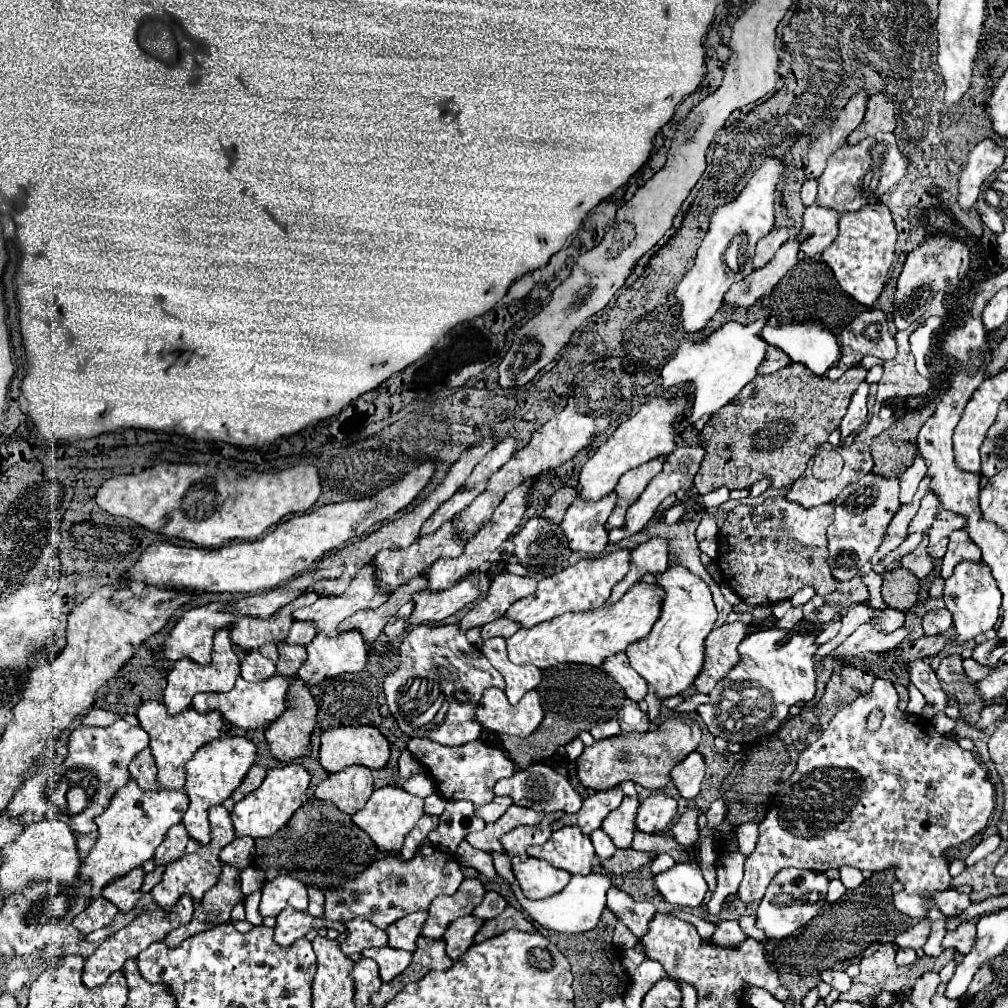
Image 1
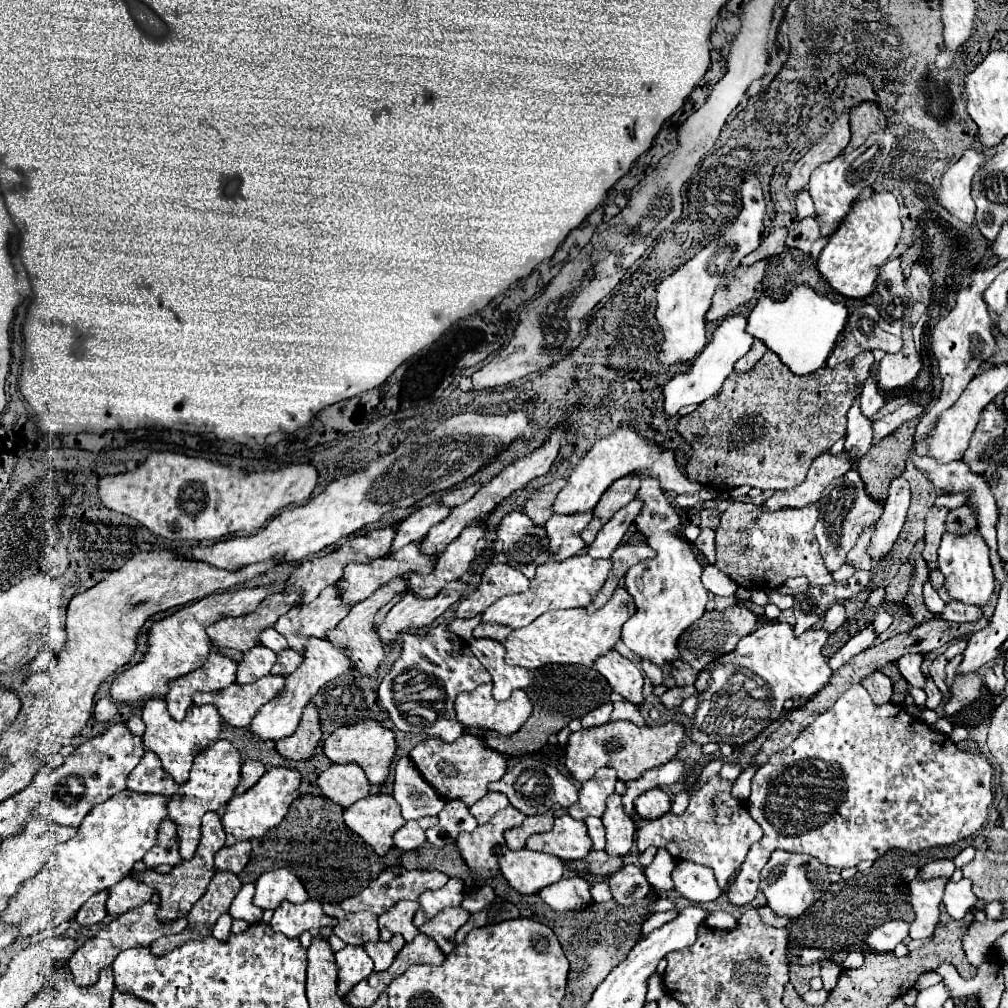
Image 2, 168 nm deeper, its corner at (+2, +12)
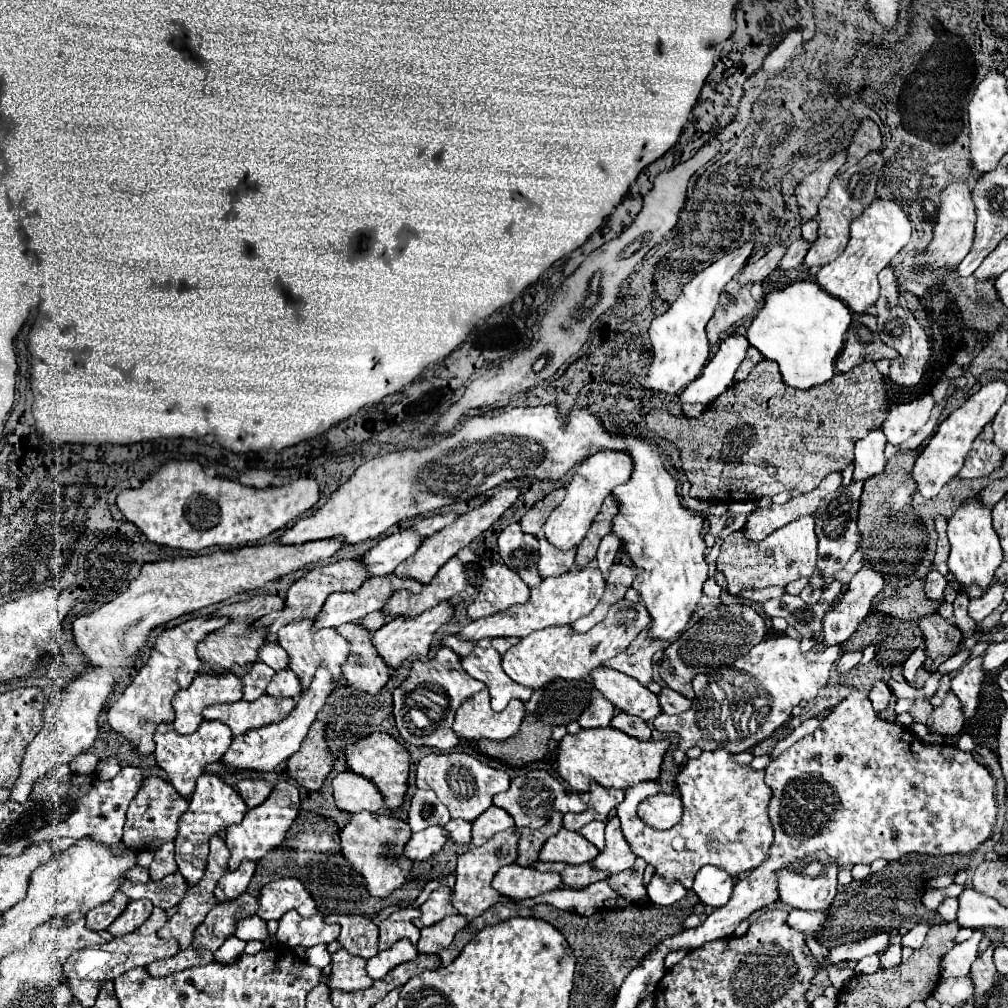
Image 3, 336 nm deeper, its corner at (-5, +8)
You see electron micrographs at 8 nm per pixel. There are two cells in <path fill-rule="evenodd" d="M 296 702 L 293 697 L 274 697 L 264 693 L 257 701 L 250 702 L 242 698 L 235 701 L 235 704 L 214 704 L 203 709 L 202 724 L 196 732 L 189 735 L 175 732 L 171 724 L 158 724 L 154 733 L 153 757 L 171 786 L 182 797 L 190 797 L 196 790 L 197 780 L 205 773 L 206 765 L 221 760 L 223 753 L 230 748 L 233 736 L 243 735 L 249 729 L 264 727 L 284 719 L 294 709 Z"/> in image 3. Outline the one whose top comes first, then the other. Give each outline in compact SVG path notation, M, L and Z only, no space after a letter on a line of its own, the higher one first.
M262 694L257 701L242 698L235 704L214 704L203 709L203 720L221 721L230 727L233 736L243 735L249 729L274 724L287 717L297 700L293 697L274 697Z
M203 720L198 730L189 735L174 731L171 724L158 724L154 733L155 750L153 757L159 768L163 769L164 777L182 797L190 797L196 790L199 777L205 773L206 765L221 760L223 753L230 748L233 734L230 727L215 720Z

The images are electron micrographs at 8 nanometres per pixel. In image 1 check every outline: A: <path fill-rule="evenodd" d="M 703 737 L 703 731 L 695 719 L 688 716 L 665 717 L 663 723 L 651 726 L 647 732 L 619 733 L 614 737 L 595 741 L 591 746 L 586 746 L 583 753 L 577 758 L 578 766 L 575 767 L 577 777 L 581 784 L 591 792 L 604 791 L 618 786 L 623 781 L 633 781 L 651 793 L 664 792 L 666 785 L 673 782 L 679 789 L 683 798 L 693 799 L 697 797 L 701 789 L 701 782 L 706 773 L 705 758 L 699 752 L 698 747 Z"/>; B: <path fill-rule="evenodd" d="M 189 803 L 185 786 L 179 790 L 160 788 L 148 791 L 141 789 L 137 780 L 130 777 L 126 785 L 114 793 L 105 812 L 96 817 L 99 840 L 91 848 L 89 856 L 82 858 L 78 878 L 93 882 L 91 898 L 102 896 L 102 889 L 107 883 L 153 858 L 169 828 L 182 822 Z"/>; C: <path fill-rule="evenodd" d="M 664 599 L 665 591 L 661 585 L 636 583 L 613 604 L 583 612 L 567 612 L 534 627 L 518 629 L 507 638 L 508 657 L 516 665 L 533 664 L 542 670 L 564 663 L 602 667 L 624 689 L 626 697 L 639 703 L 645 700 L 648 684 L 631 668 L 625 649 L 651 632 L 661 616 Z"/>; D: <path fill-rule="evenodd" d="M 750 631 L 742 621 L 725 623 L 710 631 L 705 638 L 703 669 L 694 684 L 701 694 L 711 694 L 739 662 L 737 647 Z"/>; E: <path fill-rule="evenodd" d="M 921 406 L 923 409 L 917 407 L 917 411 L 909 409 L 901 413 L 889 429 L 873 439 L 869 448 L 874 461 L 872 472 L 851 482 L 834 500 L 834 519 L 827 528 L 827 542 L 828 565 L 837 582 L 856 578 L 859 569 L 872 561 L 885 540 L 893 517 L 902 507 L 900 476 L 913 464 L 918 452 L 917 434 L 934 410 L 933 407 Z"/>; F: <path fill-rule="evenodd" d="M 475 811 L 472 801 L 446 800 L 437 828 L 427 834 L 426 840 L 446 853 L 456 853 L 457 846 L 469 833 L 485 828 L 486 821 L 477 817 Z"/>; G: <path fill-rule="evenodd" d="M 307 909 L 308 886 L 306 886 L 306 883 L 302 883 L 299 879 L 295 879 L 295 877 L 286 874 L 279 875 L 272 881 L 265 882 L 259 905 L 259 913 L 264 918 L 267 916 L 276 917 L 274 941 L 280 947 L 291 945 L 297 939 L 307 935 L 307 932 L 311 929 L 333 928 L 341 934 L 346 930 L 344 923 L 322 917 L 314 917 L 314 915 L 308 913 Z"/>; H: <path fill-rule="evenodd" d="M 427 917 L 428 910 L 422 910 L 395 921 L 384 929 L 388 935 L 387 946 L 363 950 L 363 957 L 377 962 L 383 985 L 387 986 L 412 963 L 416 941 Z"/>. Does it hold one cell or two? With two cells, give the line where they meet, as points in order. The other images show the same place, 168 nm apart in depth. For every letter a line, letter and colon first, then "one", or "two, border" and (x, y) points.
A: two, border (697, 750), (693, 750), (671, 771), (672, 781)
B: one
C: two, border (624, 651), (620, 650), (611, 654), (601, 666)
D: one
E: two, border (872, 472), (877, 472), (884, 476), (895, 473), (899, 476)
F: one
G: two, border (306, 910), (298, 910), (293, 906), (287, 905), (276, 917)
H: two, border (388, 944), (395, 948), (408, 950), (412, 954)

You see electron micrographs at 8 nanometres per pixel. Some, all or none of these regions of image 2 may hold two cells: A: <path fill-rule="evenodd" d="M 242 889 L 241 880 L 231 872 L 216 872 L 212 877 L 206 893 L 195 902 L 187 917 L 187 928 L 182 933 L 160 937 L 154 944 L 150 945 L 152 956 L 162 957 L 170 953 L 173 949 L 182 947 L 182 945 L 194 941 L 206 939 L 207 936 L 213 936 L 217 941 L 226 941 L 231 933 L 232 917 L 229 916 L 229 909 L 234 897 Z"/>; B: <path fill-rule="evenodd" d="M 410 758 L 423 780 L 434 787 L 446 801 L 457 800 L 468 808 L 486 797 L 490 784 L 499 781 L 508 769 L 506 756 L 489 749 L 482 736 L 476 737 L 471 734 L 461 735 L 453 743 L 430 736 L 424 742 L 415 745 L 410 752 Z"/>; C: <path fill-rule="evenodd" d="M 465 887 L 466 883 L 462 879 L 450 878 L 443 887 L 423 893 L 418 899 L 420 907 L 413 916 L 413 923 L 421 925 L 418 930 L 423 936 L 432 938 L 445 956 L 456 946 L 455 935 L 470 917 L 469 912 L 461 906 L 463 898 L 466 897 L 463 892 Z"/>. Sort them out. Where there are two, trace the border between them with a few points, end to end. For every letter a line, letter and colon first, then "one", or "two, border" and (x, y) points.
A: two, border (228, 912), (225, 912), (216, 921), (211, 932), (212, 935)
B: one
C: two, border (460, 906), (446, 906), (421, 925)

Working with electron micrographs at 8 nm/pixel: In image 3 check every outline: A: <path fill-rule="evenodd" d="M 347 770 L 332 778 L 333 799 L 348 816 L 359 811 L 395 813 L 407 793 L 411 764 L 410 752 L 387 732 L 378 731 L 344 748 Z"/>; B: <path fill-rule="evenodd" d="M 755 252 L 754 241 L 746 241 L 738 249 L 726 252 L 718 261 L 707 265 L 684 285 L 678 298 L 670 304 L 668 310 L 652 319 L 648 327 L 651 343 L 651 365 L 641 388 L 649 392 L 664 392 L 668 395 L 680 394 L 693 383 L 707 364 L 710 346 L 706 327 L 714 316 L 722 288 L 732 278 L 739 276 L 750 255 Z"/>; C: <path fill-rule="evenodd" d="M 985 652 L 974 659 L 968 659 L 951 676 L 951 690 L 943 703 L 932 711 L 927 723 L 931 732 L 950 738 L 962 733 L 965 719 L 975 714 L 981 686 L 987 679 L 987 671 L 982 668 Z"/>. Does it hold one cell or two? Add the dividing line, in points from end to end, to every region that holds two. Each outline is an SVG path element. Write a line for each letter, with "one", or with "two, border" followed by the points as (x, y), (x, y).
A: two, border (347, 770), (365, 776), (379, 791), (385, 808)
B: one
C: two, border (951, 689), (961, 704), (966, 718)

